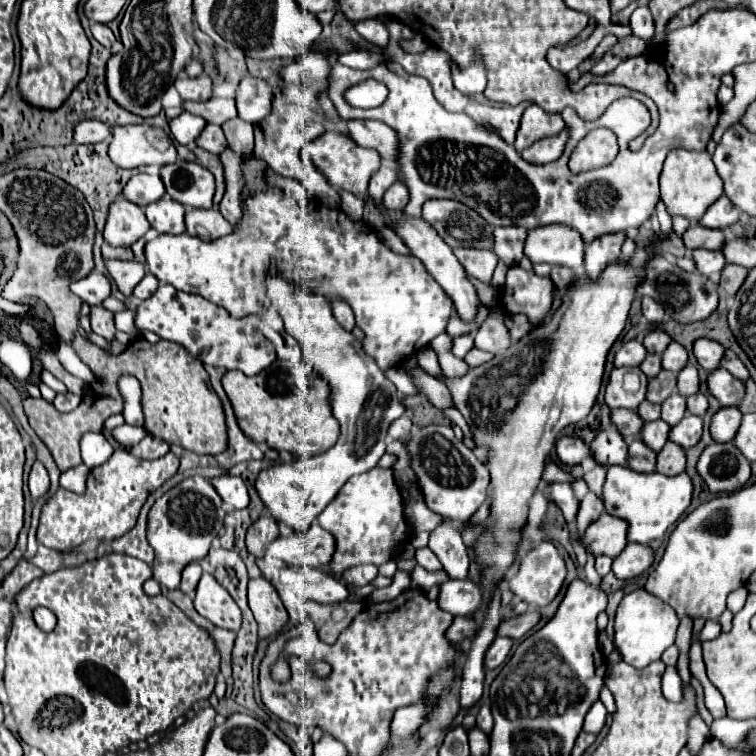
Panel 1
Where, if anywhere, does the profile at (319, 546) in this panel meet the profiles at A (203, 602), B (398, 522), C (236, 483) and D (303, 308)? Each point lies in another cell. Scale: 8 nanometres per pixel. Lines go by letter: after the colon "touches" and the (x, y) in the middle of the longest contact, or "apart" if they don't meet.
A: apart
B: touches (331, 535)
C: apart
D: touches (305, 530)

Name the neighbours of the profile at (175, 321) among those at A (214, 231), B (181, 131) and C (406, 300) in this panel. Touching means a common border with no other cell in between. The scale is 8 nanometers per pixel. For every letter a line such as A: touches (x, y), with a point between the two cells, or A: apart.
A: apart
B: apart
C: touches (209, 300)

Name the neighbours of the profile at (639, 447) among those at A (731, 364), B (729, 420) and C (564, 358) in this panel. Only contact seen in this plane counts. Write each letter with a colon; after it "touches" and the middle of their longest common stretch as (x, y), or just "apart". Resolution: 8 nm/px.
A: apart
B: apart
C: apart

